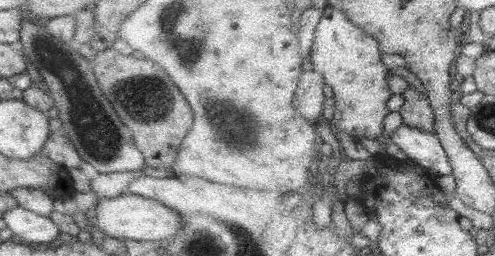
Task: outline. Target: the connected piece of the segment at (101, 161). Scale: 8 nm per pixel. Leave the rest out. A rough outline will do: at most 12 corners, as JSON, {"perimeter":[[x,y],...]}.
{"perimeter":[[24,16],[19,48],[99,173],[145,165],[77,46]]}

